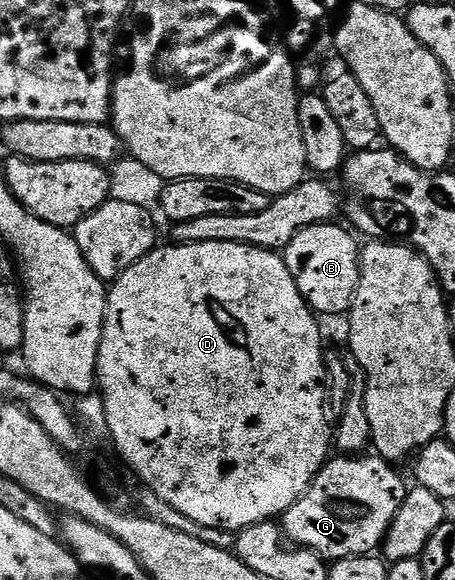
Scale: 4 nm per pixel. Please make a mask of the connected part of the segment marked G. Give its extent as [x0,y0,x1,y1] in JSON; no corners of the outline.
[280,455,408,563]

